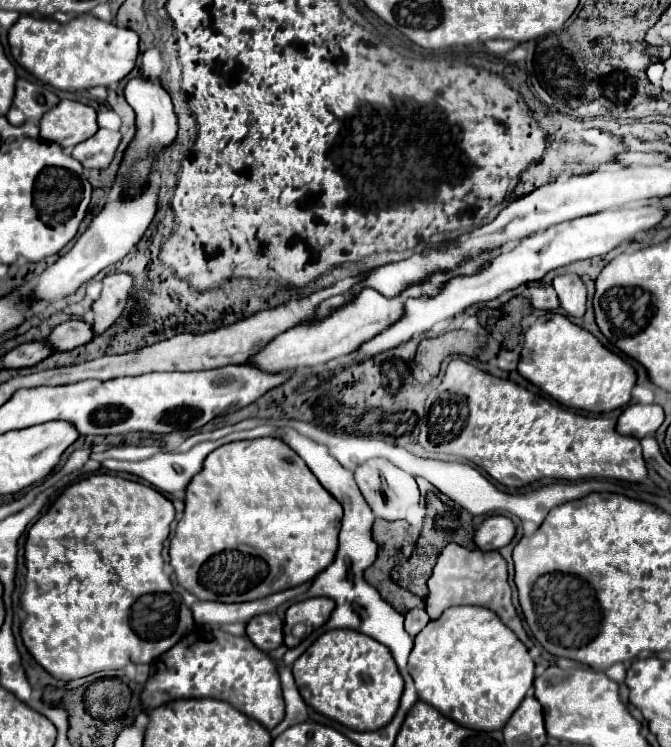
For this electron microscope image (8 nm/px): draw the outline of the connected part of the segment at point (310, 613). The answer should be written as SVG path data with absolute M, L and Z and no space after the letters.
M315 597L315 599L305 599L299 603L293 603L287 611L285 611L285 645L287 647L297 647L299 639L295 639L291 635L291 629L295 623L305 623L307 627L321 627L331 611L333 611L335 603L329 597Z

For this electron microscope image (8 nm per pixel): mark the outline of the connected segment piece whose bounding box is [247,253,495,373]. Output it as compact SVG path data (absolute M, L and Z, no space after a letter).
M483 253L481 257L473 257L473 261L461 261L461 265L457 265L457 269L451 269L445 273L439 271L437 275L433 273L429 279L425 279L425 283L407 287L397 297L391 297L391 299L377 293L375 289L365 287L361 293L357 293L357 297L353 301L349 301L349 305L335 309L333 313L329 313L329 317L321 317L321 319L303 323L303 325L297 325L297 327L289 329L287 333L281 333L265 349L261 349L255 357L251 357L247 363L257 365L261 371L267 371L267 373L281 373L281 371L305 371L319 363L327 363L327 361L339 359L343 355L349 355L349 353L357 351L359 345L373 339L375 333L381 333L389 325L393 325L393 321L399 321L403 317L405 301L409 297L425 297L425 295L429 297L429 295L437 293L437 289L441 289L441 285L445 285L445 281L449 281L449 277L461 277L461 273L477 273L477 269L483 269L485 265L489 265L489 261L493 257L495 257L495 253Z

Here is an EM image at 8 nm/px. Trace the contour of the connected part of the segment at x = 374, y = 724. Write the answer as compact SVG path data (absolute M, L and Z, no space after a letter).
M351 629L323 633L291 667L303 701L353 731L385 727L399 705L403 677L385 645Z

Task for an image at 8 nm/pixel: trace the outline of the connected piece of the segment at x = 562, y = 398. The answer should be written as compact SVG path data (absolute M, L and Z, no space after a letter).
M545 313L525 331L517 371L557 403L593 413L607 413L627 405L635 387L633 367L561 313Z

